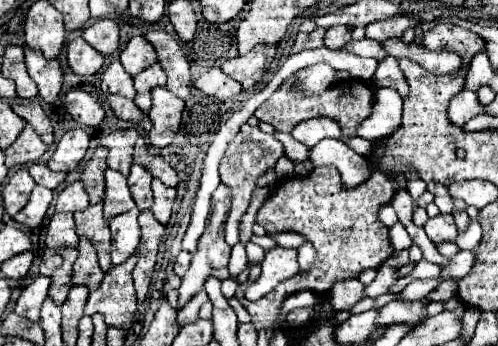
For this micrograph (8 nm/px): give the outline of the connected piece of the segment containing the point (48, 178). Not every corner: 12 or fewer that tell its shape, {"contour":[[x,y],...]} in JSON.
{"contour":[[46,165],[28,167],[32,179],[48,189],[56,189],[66,173],[56,173]]}

